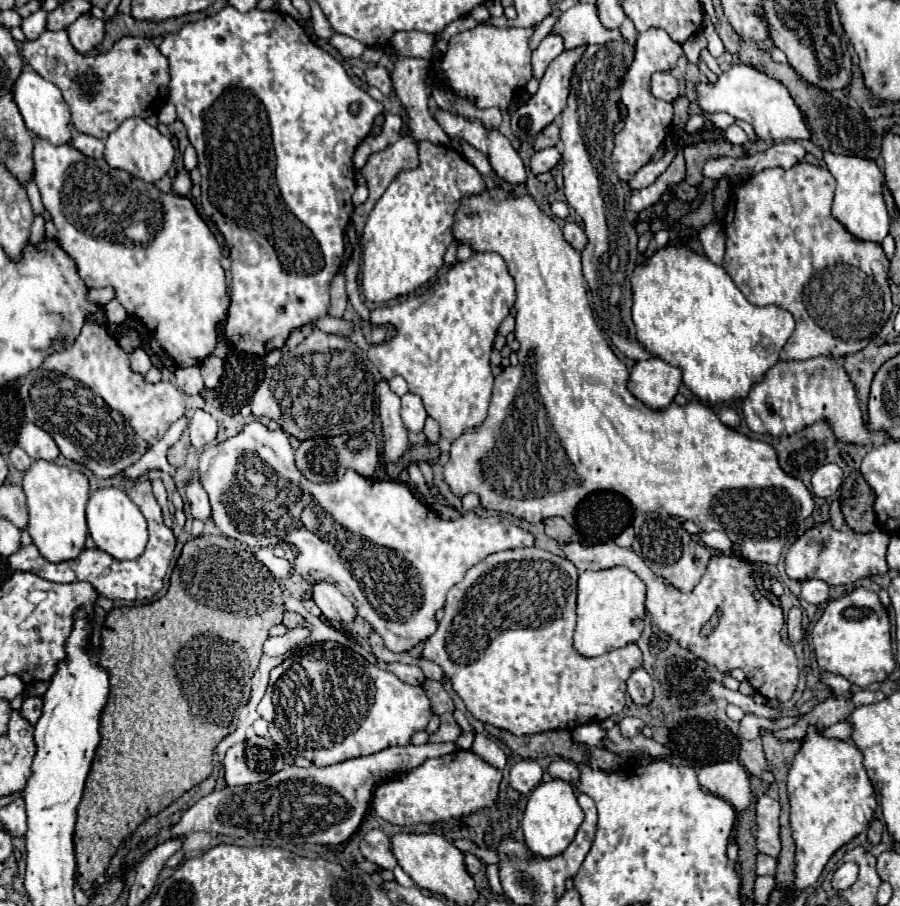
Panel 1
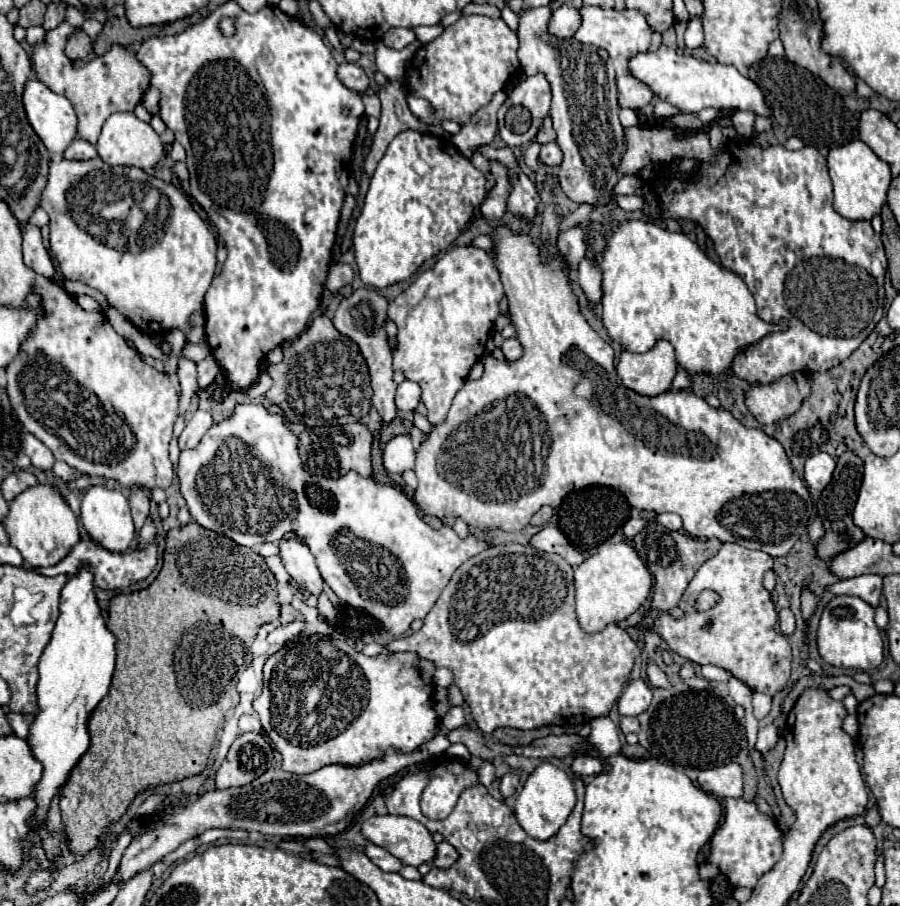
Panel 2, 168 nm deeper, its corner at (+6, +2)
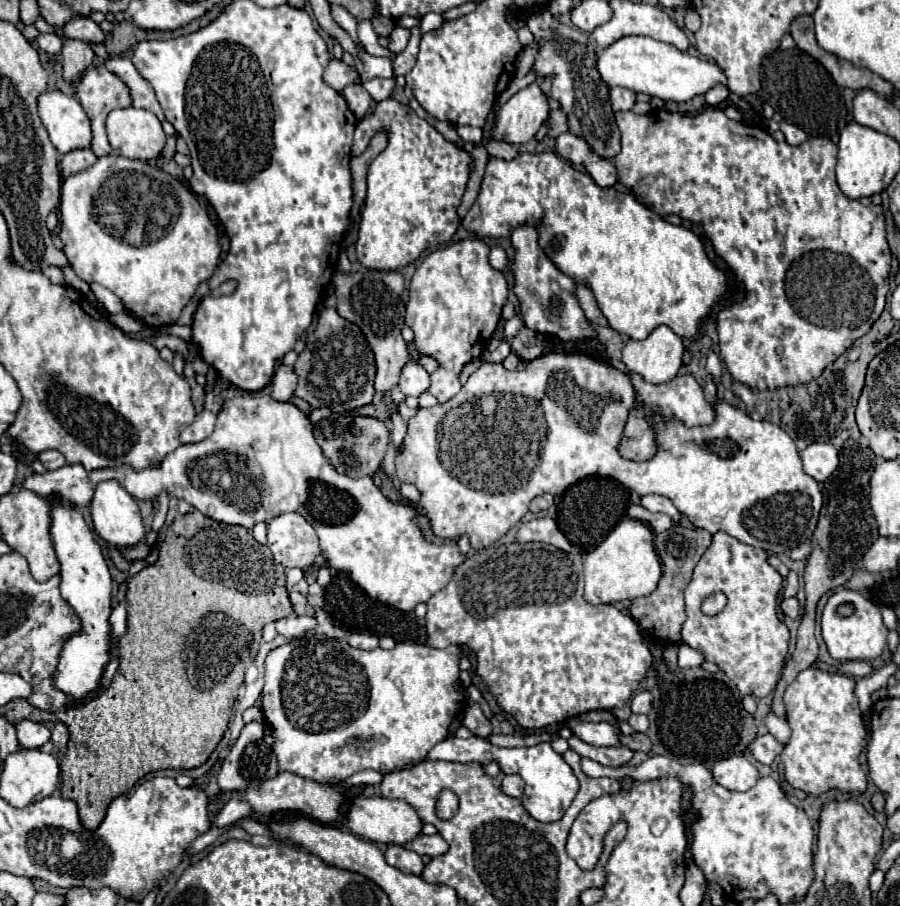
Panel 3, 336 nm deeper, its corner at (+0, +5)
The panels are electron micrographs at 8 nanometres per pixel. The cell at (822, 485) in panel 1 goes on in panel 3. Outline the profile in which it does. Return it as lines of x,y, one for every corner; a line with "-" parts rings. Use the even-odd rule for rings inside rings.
811,443
811,447
801,451
801,461
805,473
819,483
825,481
827,475
831,475
839,465
837,449
831,443

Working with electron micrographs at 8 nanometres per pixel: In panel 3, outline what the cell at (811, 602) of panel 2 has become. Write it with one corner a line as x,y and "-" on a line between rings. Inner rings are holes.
847,439
847,443
843,443
843,449
839,451
839,467
833,471
833,475
823,483
823,493
825,493
825,505
821,509
819,515
819,523
817,529
813,533
813,551
807,559
805,565
805,613
801,617
801,625
797,631
797,647
795,653
791,655
791,661
785,663
783,671
781,671
781,679
773,691
773,703
771,703
771,713
775,713
777,717
785,717
785,705
783,705
783,693
787,689
789,683
793,683
797,679
797,675
811,667
817,659
817,641
815,641
815,609
817,609
817,601
819,597
835,587
841,587
843,583
847,583
853,575
853,571
857,567
861,557
865,555
865,551
869,551
869,547
875,543
875,539
879,537
877,533
877,523
875,517
871,513
869,507
869,479
875,471
875,455
871,449
861,447
857,441

